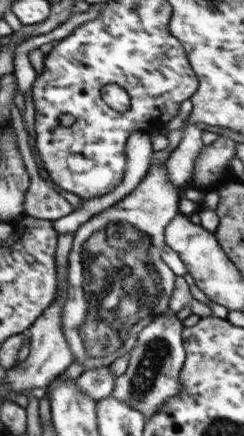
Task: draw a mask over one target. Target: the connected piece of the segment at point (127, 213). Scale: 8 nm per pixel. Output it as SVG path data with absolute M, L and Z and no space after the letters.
M165 162L161 164L152 164L146 176L140 181L140 184L123 199L120 199L117 203L102 211L98 215L94 215L89 218L74 234L72 235L73 245L69 254L69 270L68 270L68 300L64 304L64 310L62 310L62 334L64 339L68 342L68 347L73 354L73 360L83 364L84 370L92 370L93 368L100 368L101 366L109 366L118 360L120 356L124 356L126 353L130 353L139 340L139 334L142 331L142 327L145 327L151 320L156 317L160 317L162 314L168 314L172 312L169 308L169 301L173 294L175 286L176 276L172 270L166 267L166 264L161 260L161 250L165 244L164 231L169 220L172 220L176 213L179 212L178 204L182 197L183 188L176 188L169 181L169 172L165 168Z

